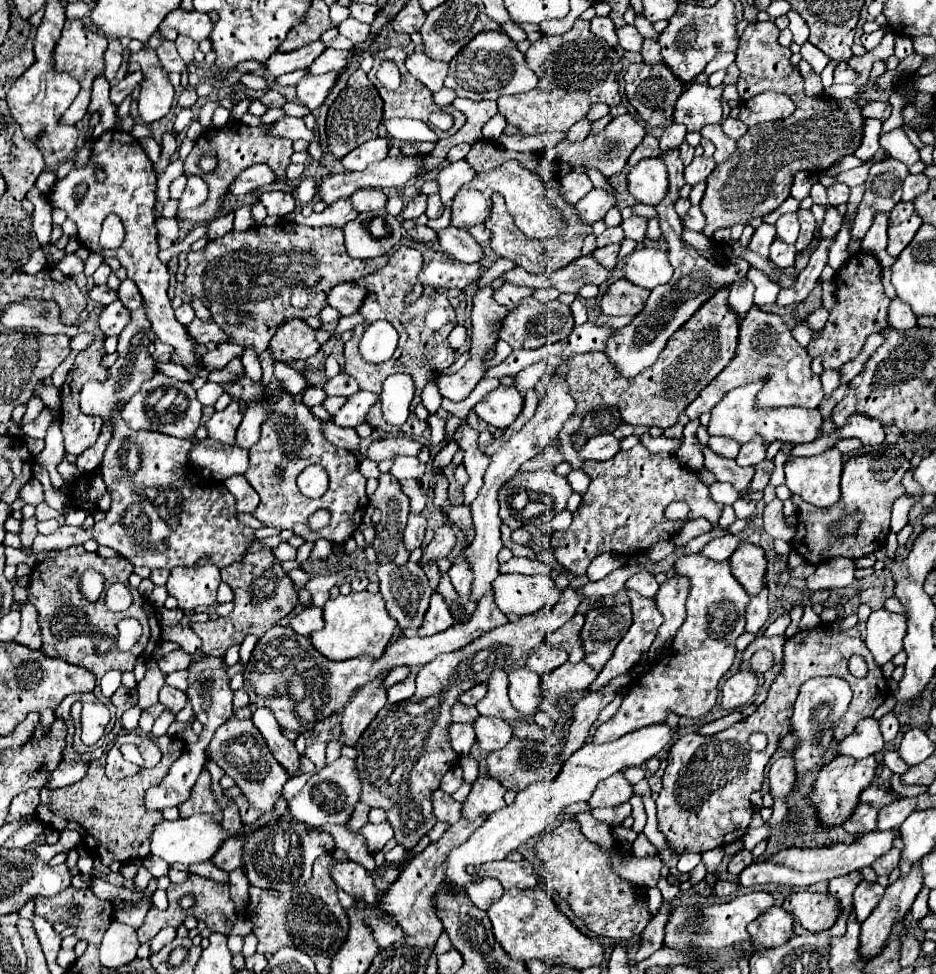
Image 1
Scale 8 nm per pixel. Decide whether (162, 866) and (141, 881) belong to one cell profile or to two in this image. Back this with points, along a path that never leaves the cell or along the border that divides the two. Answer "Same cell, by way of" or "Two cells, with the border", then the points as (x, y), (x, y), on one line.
Two cells, with the border (142, 864), (153, 875), (153, 878)

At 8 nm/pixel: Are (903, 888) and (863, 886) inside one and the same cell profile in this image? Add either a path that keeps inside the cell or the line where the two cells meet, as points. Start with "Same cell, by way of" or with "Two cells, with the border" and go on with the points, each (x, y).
Two cells, with the border (861, 924), (872, 914), (872, 911), (874, 911), (874, 909), (878, 906), (878, 903), (882, 900), (882, 897), (886, 892), (886, 887)

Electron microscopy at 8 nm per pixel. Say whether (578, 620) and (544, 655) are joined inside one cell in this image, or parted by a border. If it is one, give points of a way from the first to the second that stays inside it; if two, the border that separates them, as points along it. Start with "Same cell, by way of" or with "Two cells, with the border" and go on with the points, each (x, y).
Two cells, with the border (546, 641), (552, 647), (562, 648), (564, 651), (566, 651), (566, 653), (568, 653), (568, 661)

